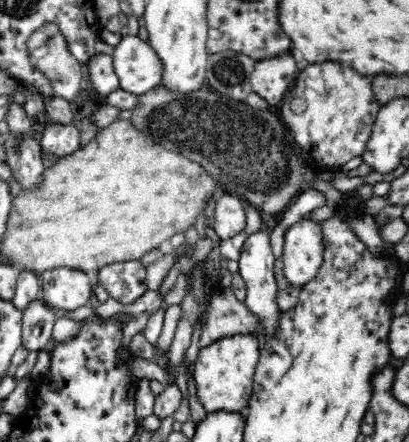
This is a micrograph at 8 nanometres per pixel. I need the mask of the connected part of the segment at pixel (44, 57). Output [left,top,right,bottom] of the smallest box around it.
[26,23,83,110]

